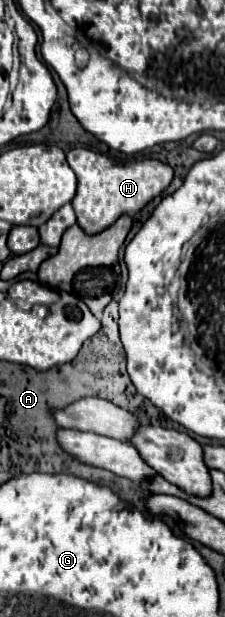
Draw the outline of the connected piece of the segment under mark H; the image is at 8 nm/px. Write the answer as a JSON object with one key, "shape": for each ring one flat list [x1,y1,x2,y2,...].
{"shape":[[74,148,66,154,70,168,78,178,78,192,72,198,72,206,78,218,78,224,88,234,98,234,112,226,122,214,140,212,152,198,156,198,174,178,174,170,160,160,140,160,134,164,114,164,112,158,86,150]]}

